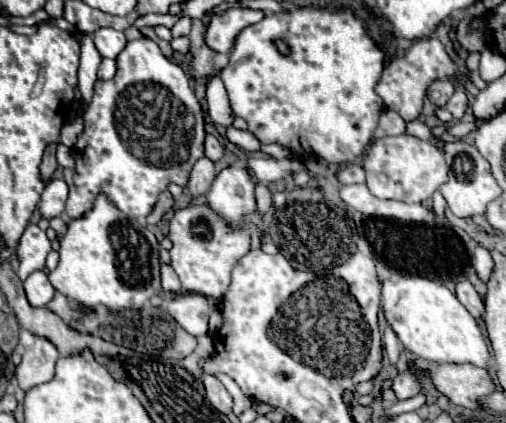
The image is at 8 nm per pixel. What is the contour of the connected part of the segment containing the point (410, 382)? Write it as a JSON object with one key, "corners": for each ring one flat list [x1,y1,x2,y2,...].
{"corners":[[407,360,407,368,393,378,393,390,395,390,397,398,405,400,405,398,415,396,421,390,421,382,419,380,423,376,427,376,427,370,421,370,421,368,415,366,413,360]]}

